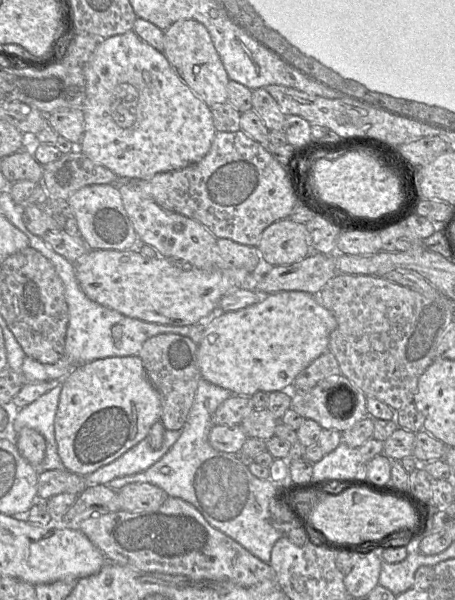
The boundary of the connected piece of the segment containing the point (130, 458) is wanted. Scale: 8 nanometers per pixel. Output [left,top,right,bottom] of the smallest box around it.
[83,429,181,485]

